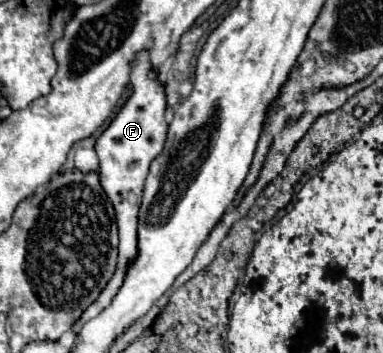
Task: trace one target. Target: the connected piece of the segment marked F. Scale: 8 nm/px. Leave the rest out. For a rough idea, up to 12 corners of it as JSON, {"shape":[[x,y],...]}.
{"shape":[[146,49],[132,95],[96,139],[120,231],[114,277],[74,333],[122,287],[138,255],[138,209],[164,149],[166,93]]}

